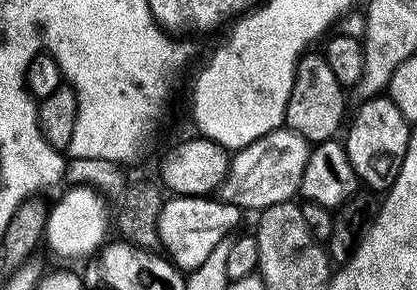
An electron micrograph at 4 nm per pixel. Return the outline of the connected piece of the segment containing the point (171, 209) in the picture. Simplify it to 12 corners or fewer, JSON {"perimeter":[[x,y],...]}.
{"perimeter":[[172,195],[157,218],[162,251],[197,270],[228,239],[244,209]]}

